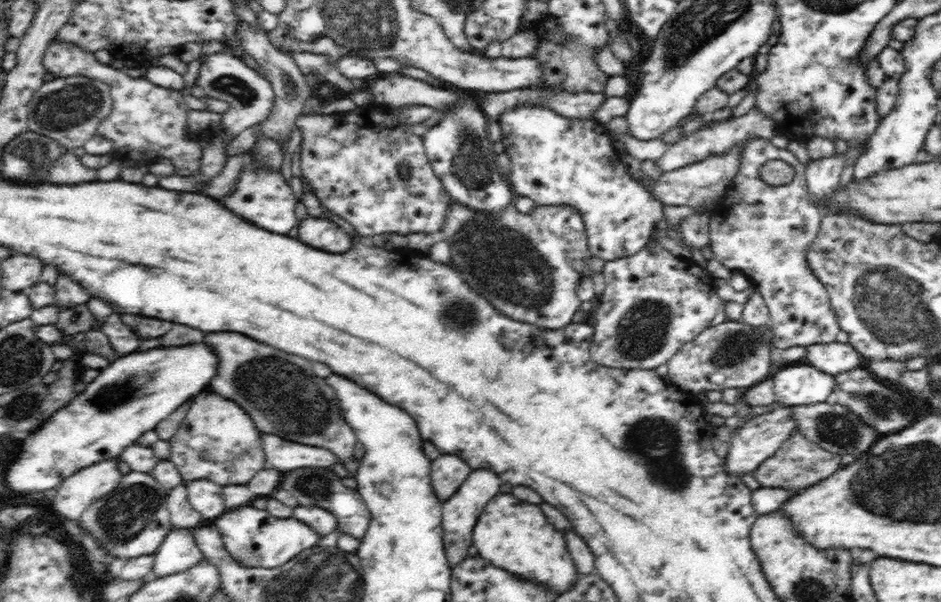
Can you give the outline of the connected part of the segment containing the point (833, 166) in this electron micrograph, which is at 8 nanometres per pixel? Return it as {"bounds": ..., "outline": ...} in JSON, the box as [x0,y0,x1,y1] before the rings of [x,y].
{"bounds":[805,138,868,204],"outline":[[[868,138],[862,145],[849,145],[846,156],[833,155],[822,159],[814,159],[806,164],[805,175],[811,200],[822,204],[824,200],[832,198],[838,187],[842,169],[848,162],[853,162],[862,156],[868,148]]]}

